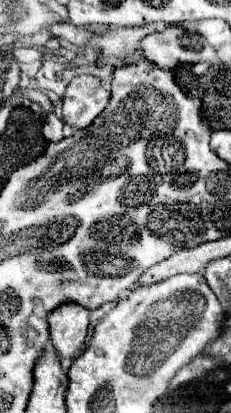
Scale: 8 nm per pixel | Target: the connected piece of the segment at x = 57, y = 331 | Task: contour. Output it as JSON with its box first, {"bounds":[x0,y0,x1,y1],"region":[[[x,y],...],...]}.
{"bounds":[49,303,89,357],"region":[[[63,303],[49,315],[51,343],[61,357],[73,357],[87,337],[89,311],[75,303]]]}

